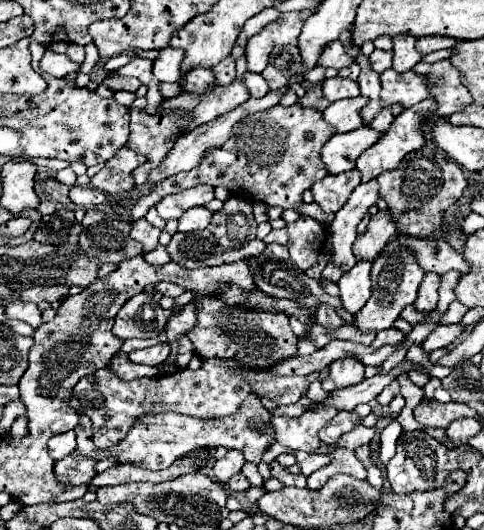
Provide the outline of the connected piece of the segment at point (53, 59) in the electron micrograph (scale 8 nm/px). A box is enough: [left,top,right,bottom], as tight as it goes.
[40,50,80,78]

